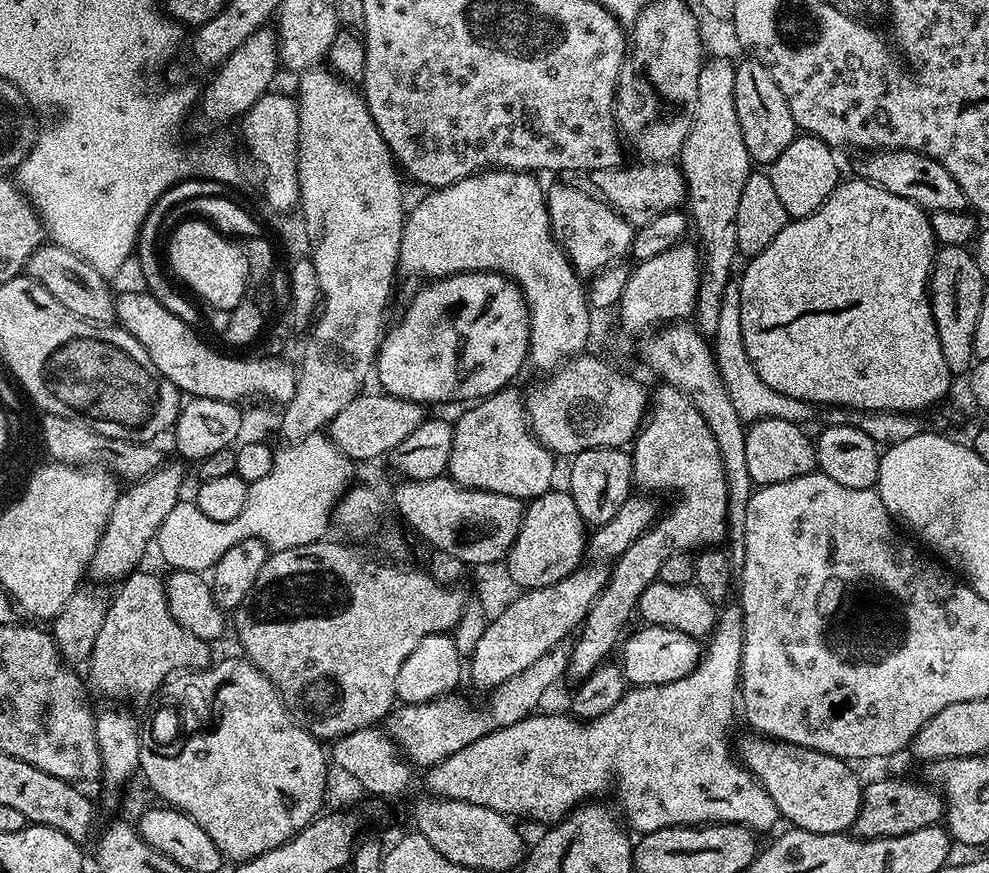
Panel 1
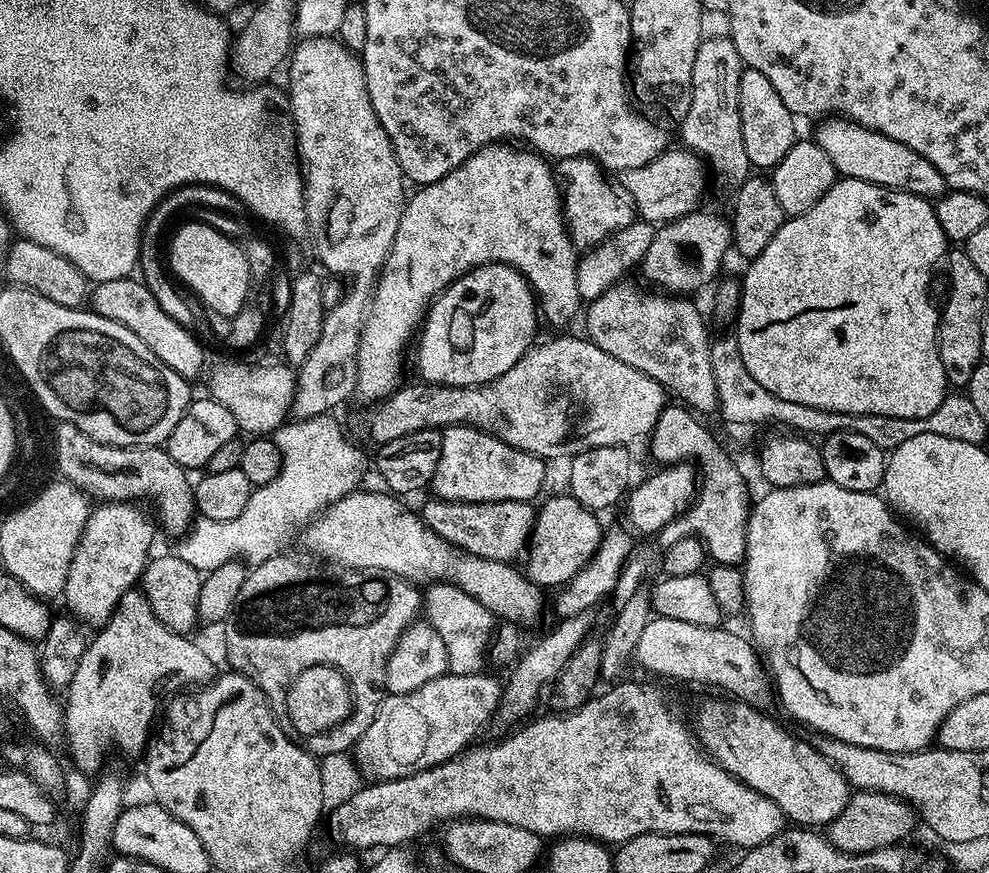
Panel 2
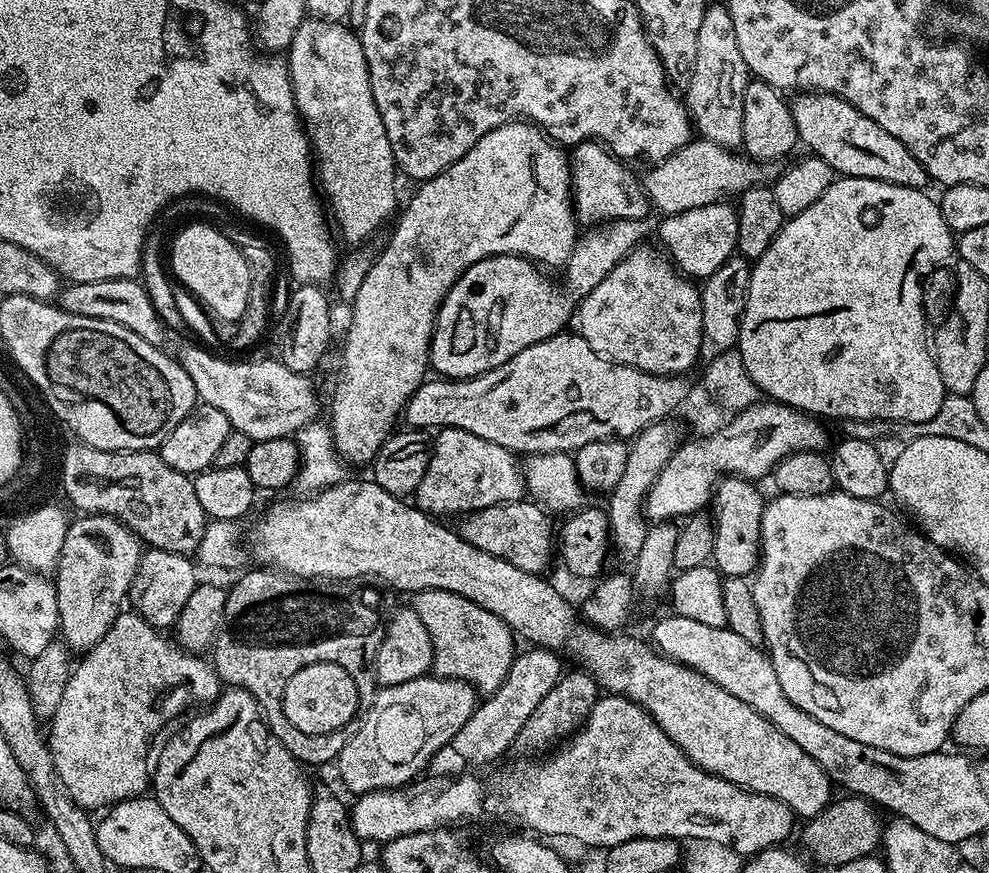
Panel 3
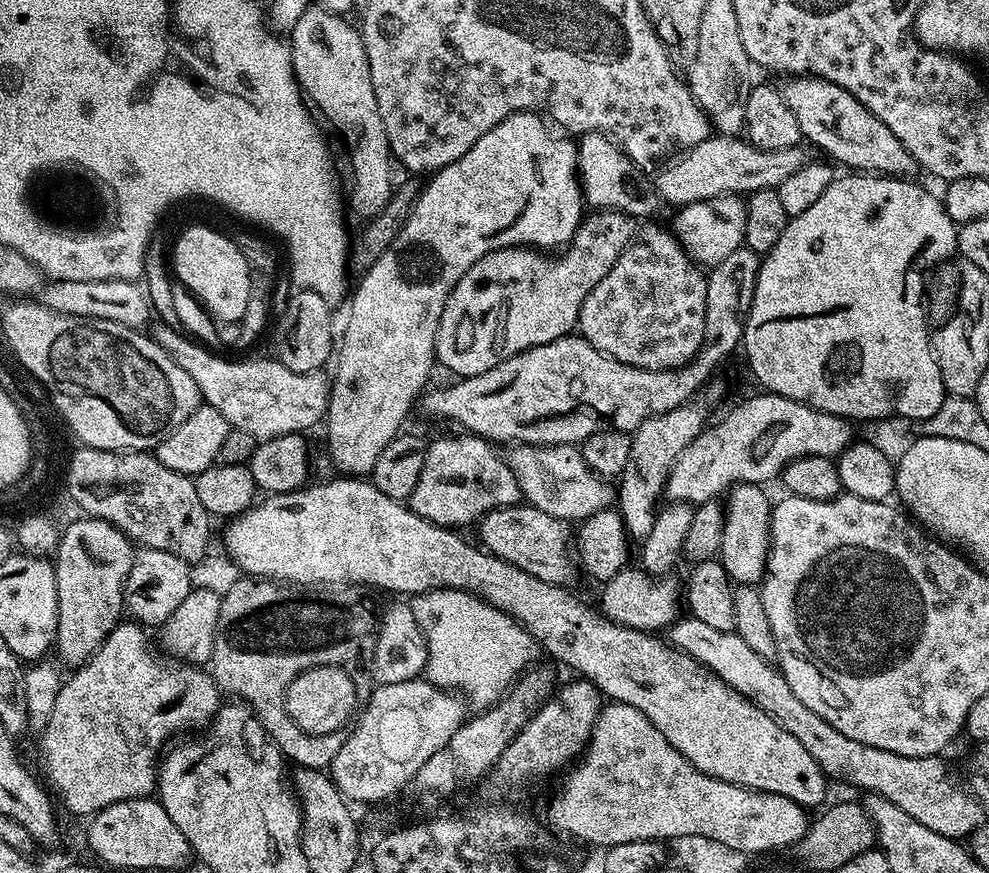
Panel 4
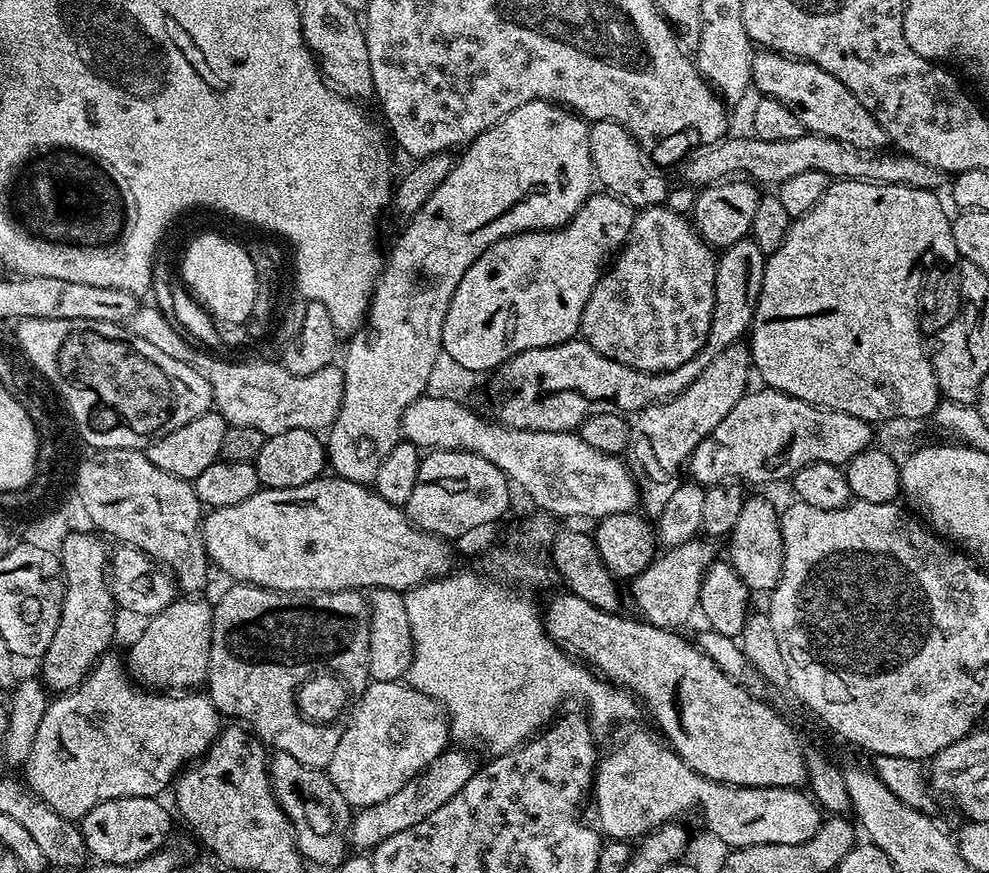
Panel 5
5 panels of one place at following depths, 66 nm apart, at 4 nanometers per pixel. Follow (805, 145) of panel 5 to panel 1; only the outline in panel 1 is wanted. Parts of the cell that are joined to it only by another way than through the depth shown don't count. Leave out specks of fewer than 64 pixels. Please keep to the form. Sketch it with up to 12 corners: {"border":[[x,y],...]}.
{"border":[[675,163],[603,168],[591,187],[626,223],[651,224],[688,191]]}

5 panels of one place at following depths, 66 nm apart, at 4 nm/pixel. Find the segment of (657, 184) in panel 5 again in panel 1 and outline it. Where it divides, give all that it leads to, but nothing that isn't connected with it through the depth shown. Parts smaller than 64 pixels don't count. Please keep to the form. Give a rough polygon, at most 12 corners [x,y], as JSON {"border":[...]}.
{"border":[[572,184],[546,192],[552,236],[581,278],[632,248],[633,225]]}

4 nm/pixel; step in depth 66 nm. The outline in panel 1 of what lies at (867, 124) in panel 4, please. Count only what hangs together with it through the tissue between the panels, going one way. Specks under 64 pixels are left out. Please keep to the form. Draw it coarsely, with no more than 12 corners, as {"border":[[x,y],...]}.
{"border":[[893,148],[859,172],[929,214],[969,207],[942,162]]}

